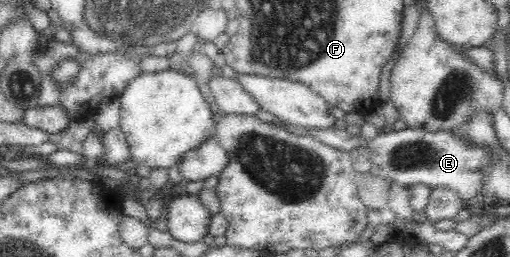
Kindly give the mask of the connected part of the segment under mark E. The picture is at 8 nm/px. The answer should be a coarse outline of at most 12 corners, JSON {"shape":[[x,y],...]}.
{"shape":[[333,126],[311,136],[367,150],[389,181],[476,197],[489,153],[450,130],[379,132]]}

